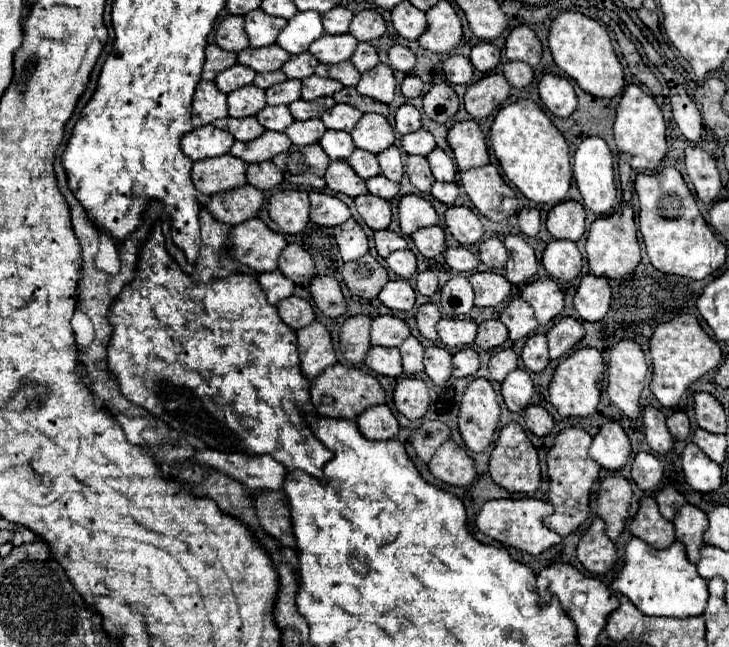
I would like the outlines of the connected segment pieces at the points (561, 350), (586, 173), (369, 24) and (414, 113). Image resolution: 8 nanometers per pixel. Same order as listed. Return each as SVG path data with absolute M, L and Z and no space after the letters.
M564 316L558 324L554 324L548 332L548 346L550 346L550 358L558 360L572 352L572 348L584 338L584 328L576 318Z
M586 138L574 154L574 180L582 194L584 206L594 214L608 214L616 200L612 152L608 144L598 138Z
M362 10L354 16L350 24L350 32L358 40L374 40L386 34L386 22L376 10Z
M412 104L400 106L396 112L396 130L404 136L410 132L416 132L418 128L422 128L422 116L420 116L418 108Z

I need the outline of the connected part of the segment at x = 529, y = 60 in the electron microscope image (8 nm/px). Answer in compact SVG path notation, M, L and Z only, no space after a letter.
M520 24L506 38L504 54L508 60L520 60L530 66L536 66L542 58L542 44L526 24Z

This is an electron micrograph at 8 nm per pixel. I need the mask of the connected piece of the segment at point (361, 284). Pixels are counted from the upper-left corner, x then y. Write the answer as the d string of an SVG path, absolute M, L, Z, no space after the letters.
M366 254L354 262L346 262L342 276L350 292L366 300L376 298L390 280L386 268L372 254Z

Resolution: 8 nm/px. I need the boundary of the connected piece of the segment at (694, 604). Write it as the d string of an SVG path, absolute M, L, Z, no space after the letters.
M632 538L626 544L626 560L618 572L612 588L630 598L630 602L646 616L672 616L672 618L690 618L702 616L708 604L706 580L698 574L696 564L686 556L686 546L674 542L666 550L656 550L640 538Z

